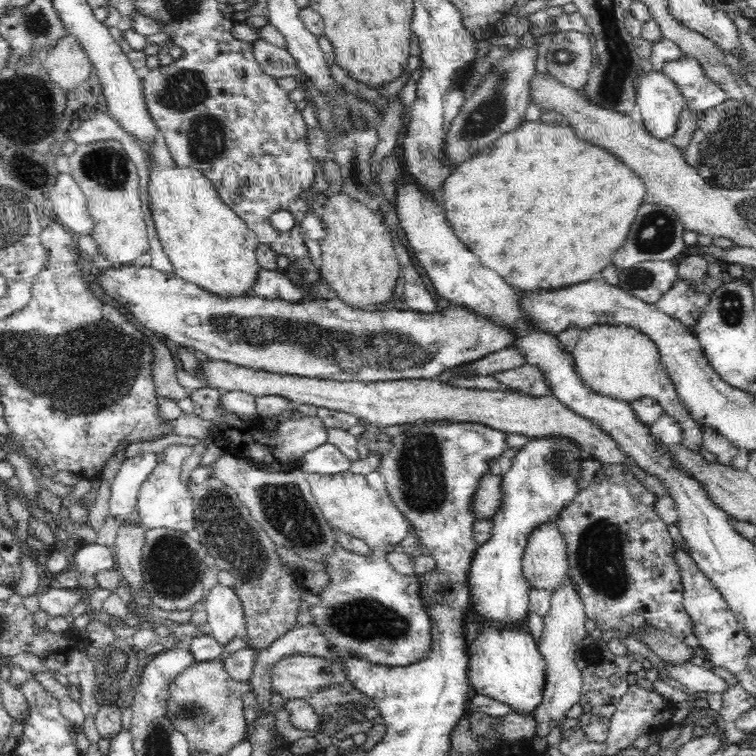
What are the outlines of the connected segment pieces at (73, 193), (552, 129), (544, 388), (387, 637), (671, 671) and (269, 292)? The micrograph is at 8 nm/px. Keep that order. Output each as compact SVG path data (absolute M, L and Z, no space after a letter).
M70 173L58 174L48 198L56 200L56 212L53 214L56 222L76 236L90 236L94 221L89 215L86 197Z
M541 120L524 121L518 128L504 132L493 142L494 148L474 154L464 160L464 164L459 164L446 178L442 185L439 202L444 207L447 221L454 228L454 234L466 244L480 260L486 264L486 268L496 270L502 280L506 280L518 294L535 292L535 289L556 289L566 288L582 281L595 278L613 261L614 253L622 246L626 240L627 234L634 222L637 210L643 203L643 196L647 188L642 180L633 169L628 168L612 152L600 148L596 144L590 144L588 140L582 140L577 136L577 131L570 125L546 124Z
M524 364L524 366L518 366L514 370L498 372L491 376L509 388L516 388L528 395L552 395L542 371L532 365Z
M336 546L332 554L324 560L328 564L326 573L331 577L331 584L320 592L321 601L309 607L314 618L313 623L320 627L320 631L328 640L351 654L364 654L370 662L378 665L406 666L414 661L422 660L426 652L430 652L431 626L430 615L426 614L426 607L418 592L417 576L402 576L379 553L370 556L360 556L348 552L341 546Z
M664 660L663 663L669 676L687 686L692 694L699 691L724 693L728 688L726 681L714 674L712 666L707 664L697 666L691 661L686 661L682 664L672 664Z
M260 269L252 289L254 295L262 296L267 300L293 300L295 304L306 300L300 289L278 270Z

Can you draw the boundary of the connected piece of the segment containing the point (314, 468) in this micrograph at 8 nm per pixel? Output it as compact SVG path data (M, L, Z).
M334 444L319 445L315 450L306 452L298 461L298 469L305 473L337 475L350 469L351 462Z

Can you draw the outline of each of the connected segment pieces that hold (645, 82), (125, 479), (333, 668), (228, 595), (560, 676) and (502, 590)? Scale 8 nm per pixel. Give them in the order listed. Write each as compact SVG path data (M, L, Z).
M662 71L644 72L638 79L636 99L638 118L643 121L646 131L656 139L670 140L686 107L676 83Z
M155 454L136 455L122 462L112 480L109 499L109 514L112 514L118 523L139 518L138 492L142 482L148 478L157 464Z
M292 655L278 660L270 668L270 686L286 700L306 698L330 684L345 682L346 671L327 658Z
M217 583L207 591L202 608L206 608L212 636L222 646L231 642L245 627L245 610L233 588Z
M564 580L551 596L551 607L544 619L542 636L537 640L538 650L546 661L546 684L543 701L533 710L537 726L533 738L546 738L552 730L552 722L562 725L566 720L566 713L574 704L580 702L582 690L582 673L575 661L575 652L579 642L587 635L584 623L587 620L584 605L578 596L574 582Z
M540 437L530 440L526 446L514 456L510 472L504 474L504 492L502 504L492 516L492 530L490 538L481 544L475 552L473 562L469 568L469 591L473 600L473 623L490 624L490 620L498 624L514 624L515 621L526 625L530 601L527 583L522 570L522 557L531 532L542 523L554 523L558 515L568 506L577 495L578 482L581 478L582 449L574 445L574 441L565 437Z

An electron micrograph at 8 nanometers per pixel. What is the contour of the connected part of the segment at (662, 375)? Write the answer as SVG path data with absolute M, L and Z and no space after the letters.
M592 327L583 330L580 334L572 354L575 372L583 384L590 387L590 391L626 402L642 397L656 399L662 405L664 413L669 414L680 423L680 429L682 429L680 446L690 449L694 453L701 453L703 448L702 427L698 421L690 418L686 407L679 402L670 374L662 363L660 351L648 336L644 336L636 328L630 327Z

